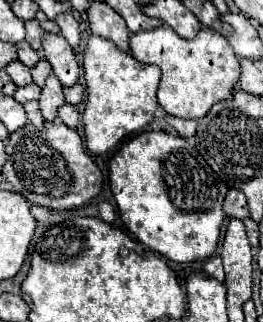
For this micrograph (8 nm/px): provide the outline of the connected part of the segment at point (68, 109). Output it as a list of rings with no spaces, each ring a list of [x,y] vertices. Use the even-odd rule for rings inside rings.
[[[63,104],[59,108],[59,118],[69,126],[69,128],[77,128],[77,122],[79,122],[79,110],[77,106],[73,104]]]

